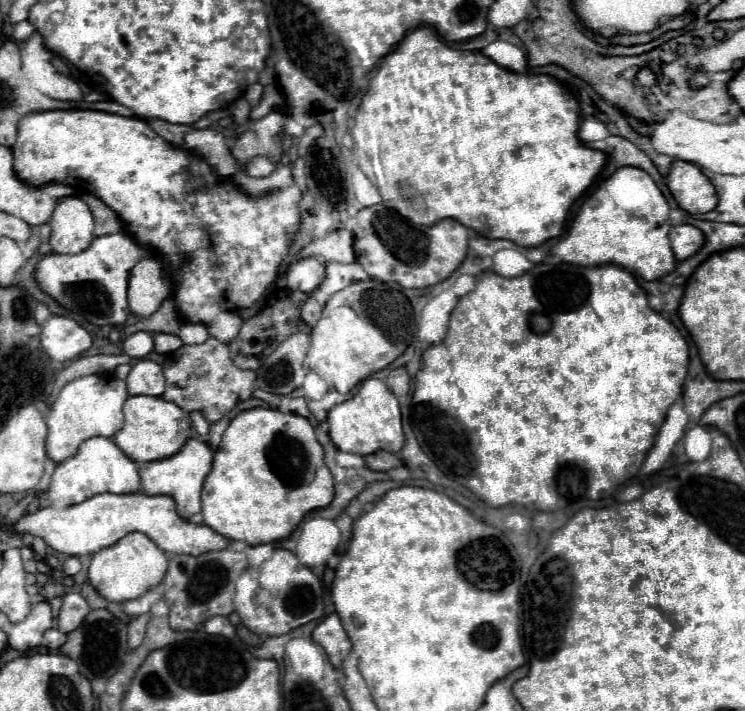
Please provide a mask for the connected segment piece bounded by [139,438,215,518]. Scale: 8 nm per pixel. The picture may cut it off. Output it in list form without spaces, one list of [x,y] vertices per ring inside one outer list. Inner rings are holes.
[[[189,438],[183,448],[163,460],[153,460],[153,462],[143,462],[139,464],[139,476],[141,476],[141,490],[145,494],[169,494],[177,502],[177,512],[183,518],[191,518],[193,514],[201,512],[201,490],[207,474],[211,472],[213,466],[213,454],[215,450],[199,440],[199,438]]]

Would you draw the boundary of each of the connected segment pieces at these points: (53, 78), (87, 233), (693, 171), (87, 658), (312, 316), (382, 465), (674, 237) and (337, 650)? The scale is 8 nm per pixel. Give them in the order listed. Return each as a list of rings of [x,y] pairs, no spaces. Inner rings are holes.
[[[33,32],[31,38],[19,46],[19,50],[23,74],[39,92],[67,102],[79,102],[83,98],[77,82],[57,74],[57,68],[51,64],[51,54],[45,48],[43,36],[39,36],[39,32]]]
[[[65,196],[51,216],[51,250],[59,254],[77,254],[93,240],[93,216],[85,200]]]
[[[675,160],[667,176],[675,202],[689,214],[705,214],[717,206],[717,192],[707,176],[689,162]]]
[[[99,608],[91,610],[83,622],[81,628],[67,634],[67,642],[61,646],[61,652],[69,658],[73,658],[79,664],[79,672],[93,678],[111,678],[117,668],[123,662],[123,656],[127,654],[127,624],[123,624],[119,618],[115,618],[109,610]]]
[[[311,294],[311,296],[307,298],[307,302],[303,304],[301,318],[303,318],[309,326],[315,326],[317,320],[319,320],[319,316],[321,316],[321,310],[323,310],[323,306],[321,306],[321,304],[315,300],[315,296]]]
[[[383,450],[381,452],[373,452],[371,456],[367,456],[365,462],[367,462],[367,466],[371,470],[381,470],[381,472],[387,472],[391,468],[399,468],[403,464],[403,460],[399,456],[391,454],[391,452],[383,452]]]
[[[679,224],[669,230],[669,240],[671,240],[675,258],[685,260],[685,258],[693,256],[703,246],[705,236],[699,228],[695,228],[691,224]]]
[[[335,612],[317,624],[317,628],[313,630],[313,640],[325,648],[329,662],[335,668],[341,668],[345,656],[351,650],[351,640],[349,640],[349,636],[347,636],[345,628],[341,626],[341,620]]]

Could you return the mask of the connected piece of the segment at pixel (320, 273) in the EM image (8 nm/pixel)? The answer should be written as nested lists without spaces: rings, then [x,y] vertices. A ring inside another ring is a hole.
[[[317,258],[293,260],[287,268],[287,288],[311,294],[325,278],[325,264]]]

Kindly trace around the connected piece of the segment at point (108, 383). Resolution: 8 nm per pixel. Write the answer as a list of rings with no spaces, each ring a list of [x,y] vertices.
[[[93,374],[81,376],[65,384],[59,396],[55,398],[51,410],[47,412],[47,456],[57,464],[75,456],[81,442],[93,436],[111,438],[123,426],[123,402],[129,398],[125,380],[115,378],[113,374]]]

